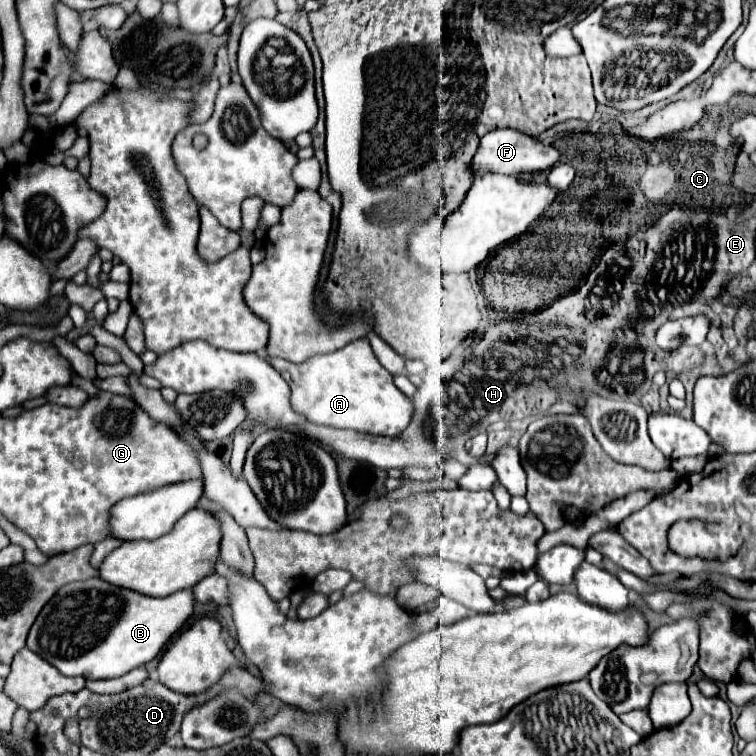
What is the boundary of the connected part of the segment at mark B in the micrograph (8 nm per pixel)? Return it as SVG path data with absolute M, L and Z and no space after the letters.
M100 578L66 584L38 614L36 622L30 628L26 646L34 654L42 656L48 664L54 664L54 668L58 668L66 676L82 676L86 680L118 678L154 660L162 652L170 636L192 616L194 612L192 604L194 604L192 590L180 590L166 598L152 598L142 596L138 592L130 592L126 588L112 586Z

